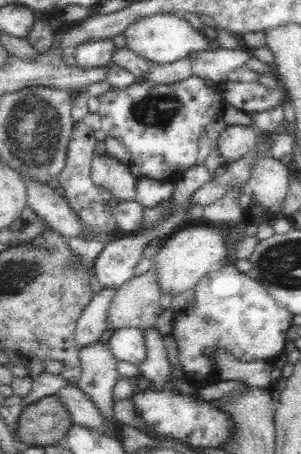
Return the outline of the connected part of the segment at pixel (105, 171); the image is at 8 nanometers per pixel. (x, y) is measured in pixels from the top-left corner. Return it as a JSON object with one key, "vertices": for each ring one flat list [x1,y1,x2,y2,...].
{"vertices":[[95,152,90,177,106,196,114,196,122,201,135,199,138,177,130,172,128,164,108,154]]}

